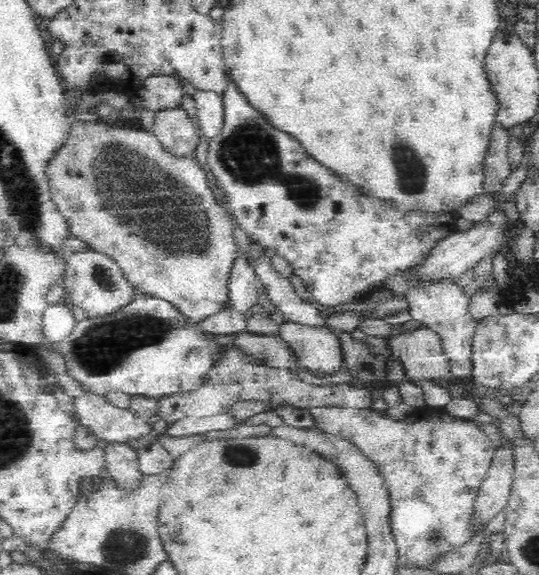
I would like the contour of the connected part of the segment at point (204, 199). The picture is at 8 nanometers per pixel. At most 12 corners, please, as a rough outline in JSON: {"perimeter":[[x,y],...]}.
{"perimeter":[[71,118],[68,236],[189,320],[227,308],[233,218],[152,129]]}

